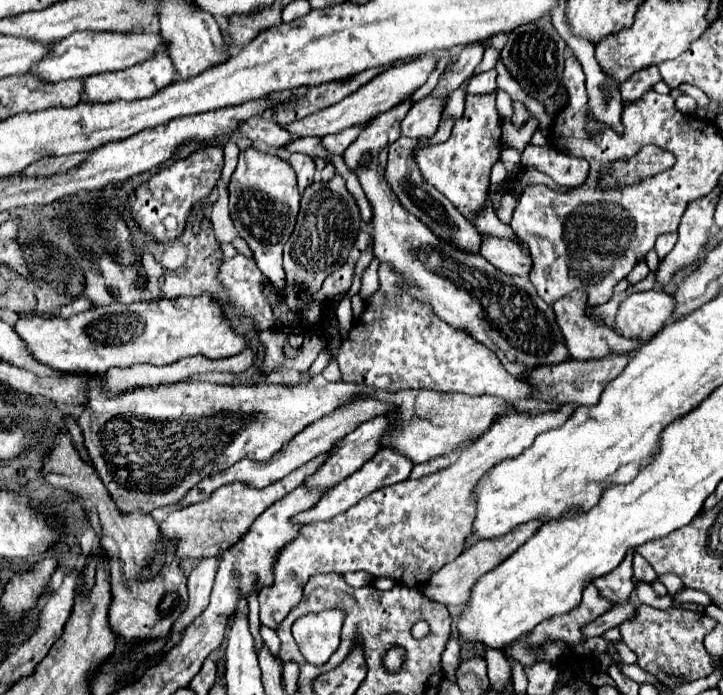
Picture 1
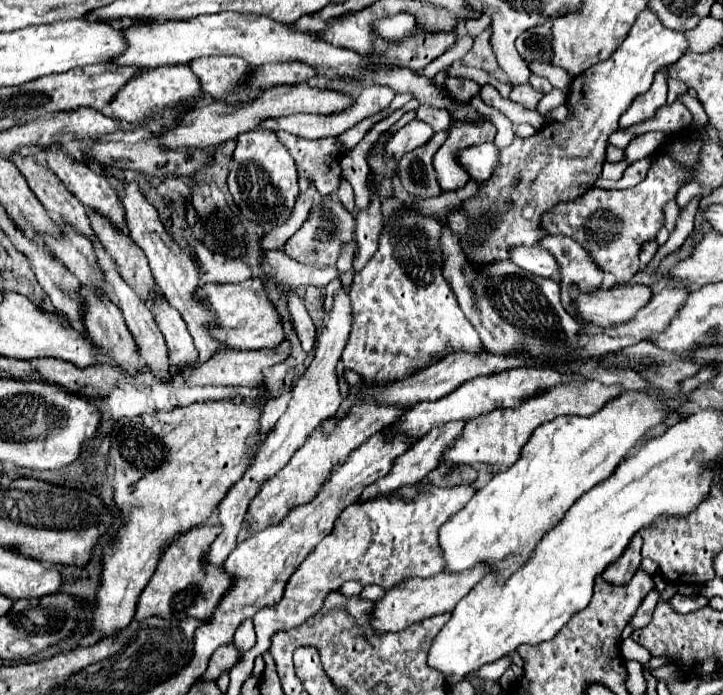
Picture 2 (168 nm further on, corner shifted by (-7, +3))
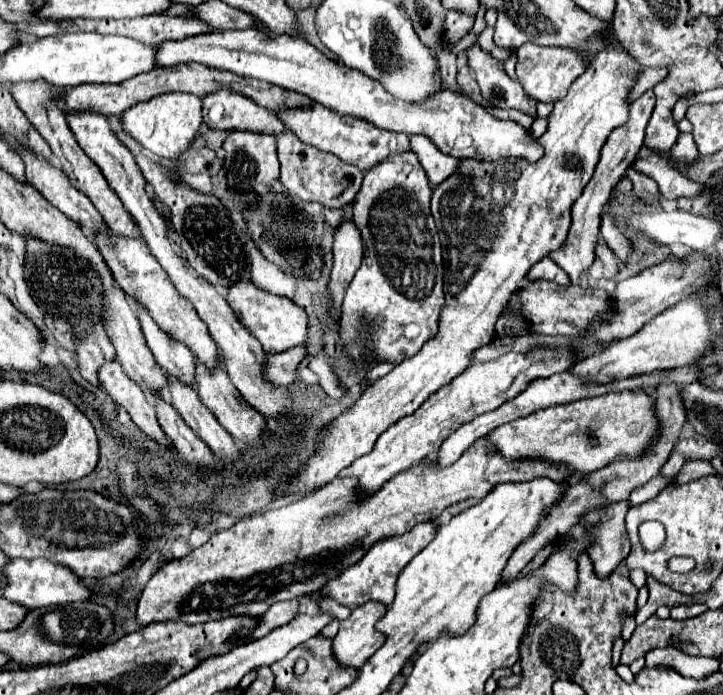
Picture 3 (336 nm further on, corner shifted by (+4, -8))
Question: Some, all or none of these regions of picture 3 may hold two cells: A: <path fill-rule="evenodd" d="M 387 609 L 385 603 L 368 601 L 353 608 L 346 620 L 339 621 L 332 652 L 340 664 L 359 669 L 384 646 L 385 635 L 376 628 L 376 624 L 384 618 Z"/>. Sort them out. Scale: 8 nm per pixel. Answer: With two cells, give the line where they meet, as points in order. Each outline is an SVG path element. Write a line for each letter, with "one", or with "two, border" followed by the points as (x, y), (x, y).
A: one

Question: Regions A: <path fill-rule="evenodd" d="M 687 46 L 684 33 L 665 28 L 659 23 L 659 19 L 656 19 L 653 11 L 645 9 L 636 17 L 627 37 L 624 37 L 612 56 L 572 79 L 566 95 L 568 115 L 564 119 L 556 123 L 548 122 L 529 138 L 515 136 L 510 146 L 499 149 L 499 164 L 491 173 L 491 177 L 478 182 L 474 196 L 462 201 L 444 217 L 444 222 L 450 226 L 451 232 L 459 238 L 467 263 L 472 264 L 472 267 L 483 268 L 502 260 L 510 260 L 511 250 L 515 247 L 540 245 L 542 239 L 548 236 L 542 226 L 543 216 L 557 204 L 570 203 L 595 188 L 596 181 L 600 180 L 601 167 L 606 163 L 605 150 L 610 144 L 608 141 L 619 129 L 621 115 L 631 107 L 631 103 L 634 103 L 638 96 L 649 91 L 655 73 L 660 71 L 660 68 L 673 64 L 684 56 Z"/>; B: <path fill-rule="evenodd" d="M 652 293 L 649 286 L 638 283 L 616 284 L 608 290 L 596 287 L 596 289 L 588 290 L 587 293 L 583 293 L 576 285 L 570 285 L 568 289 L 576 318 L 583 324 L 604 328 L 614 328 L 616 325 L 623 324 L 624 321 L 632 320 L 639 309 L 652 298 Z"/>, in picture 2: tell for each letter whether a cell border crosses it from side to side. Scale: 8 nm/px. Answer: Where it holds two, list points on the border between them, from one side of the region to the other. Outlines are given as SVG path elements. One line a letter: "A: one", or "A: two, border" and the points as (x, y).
A: one
B: one

